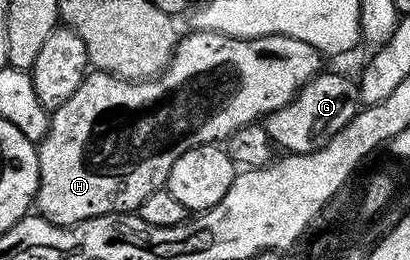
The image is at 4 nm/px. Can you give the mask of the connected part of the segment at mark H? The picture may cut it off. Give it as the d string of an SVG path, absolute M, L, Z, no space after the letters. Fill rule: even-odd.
M191 31L188 37L178 38L171 62L150 81L122 81L111 73L88 72L81 87L50 114L47 134L38 142L38 216L54 225L76 225L110 213L135 213L153 191L166 186L169 171L181 155L198 145L226 142L233 131L262 122L273 111L288 105L303 84L320 72L319 60L318 49L284 33L230 37Z

